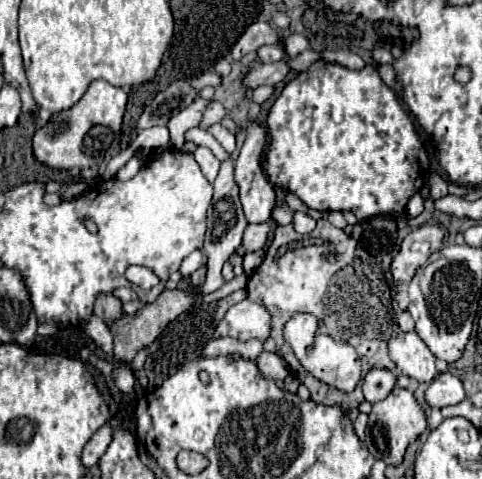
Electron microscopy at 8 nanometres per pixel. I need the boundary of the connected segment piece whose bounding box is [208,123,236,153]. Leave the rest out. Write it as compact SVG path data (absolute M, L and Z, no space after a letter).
M214 123L212 127L208 127L208 133L212 133L212 135L218 139L218 143L220 143L228 153L234 151L234 147L236 147L236 137L234 137L234 133L228 131L224 125Z

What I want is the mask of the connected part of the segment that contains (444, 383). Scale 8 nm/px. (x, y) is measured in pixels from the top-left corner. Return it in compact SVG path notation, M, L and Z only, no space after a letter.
M438 373L430 383L430 387L426 389L426 401L430 403L430 407L438 407L438 409L446 405L456 405L464 401L464 387L460 379L456 379L456 375Z

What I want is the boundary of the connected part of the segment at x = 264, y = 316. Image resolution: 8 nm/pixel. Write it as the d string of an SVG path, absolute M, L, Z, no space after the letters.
M244 299L228 309L224 321L218 323L214 331L214 339L226 335L236 337L240 341L248 339L264 341L270 337L270 313L262 305Z

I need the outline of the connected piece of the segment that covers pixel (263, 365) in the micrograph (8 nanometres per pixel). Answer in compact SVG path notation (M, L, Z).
M262 351L256 359L258 369L262 371L262 375L266 375L268 379L274 379L276 383L284 381L288 375L288 365L286 361L278 355L278 353L270 353L270 351Z

